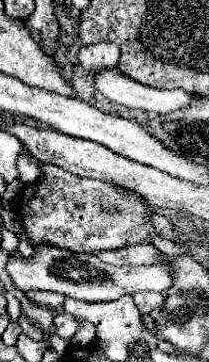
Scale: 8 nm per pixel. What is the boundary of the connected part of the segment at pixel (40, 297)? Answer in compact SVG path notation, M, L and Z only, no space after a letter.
M32 291L32 293L26 293L26 297L40 305L40 307L46 307L46 309L60 309L64 305L64 295L60 293L50 293L50 291Z

